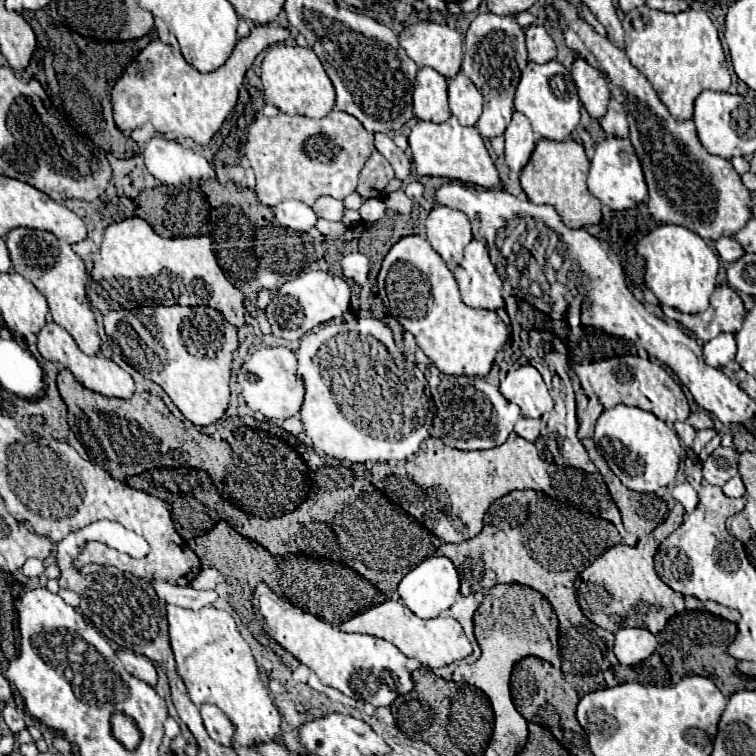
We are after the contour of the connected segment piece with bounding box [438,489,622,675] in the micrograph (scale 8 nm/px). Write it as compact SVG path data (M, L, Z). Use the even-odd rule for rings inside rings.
M512 491L500 499L496 499L490 505L490 511L484 519L484 529L474 537L458 545L446 545L442 543L438 549L438 555L448 557L452 563L456 563L456 569L460 571L460 583L462 593L478 593L488 591L490 587L498 583L520 583L528 585L536 591L540 591L554 607L558 621L560 621L560 655L562 655L562 671L570 675L596 675L600 671L606 671L612 667L612 645L614 635L606 629L596 627L592 621L584 617L580 611L580 605L576 601L576 589L574 579L592 565L604 551L618 545L622 539L616 531L616 527L610 521L604 521L600 517L580 513L578 509L570 507L566 503L560 503L544 493L540 493L540 499L536 491Z

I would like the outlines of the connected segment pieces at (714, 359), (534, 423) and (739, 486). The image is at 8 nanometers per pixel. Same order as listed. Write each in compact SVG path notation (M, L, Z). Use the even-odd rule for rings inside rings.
M720 333L718 337L714 337L712 341L704 343L702 347L704 351L704 361L710 367L724 367L726 363L730 363L736 355L736 341L732 333Z
M522 417L516 425L514 425L514 433L520 435L526 441L536 441L536 437L540 435L539 421L532 418Z
M732 477L732 479L724 485L724 493L726 493L728 497L744 497L746 489L744 489L742 479L740 479L740 477Z

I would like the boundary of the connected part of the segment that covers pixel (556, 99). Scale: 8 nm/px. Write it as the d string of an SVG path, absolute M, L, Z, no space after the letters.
M548 61L544 65L528 63L516 87L514 109L530 119L534 133L540 137L552 141L564 141L570 137L570 133L580 123L580 99L570 71L556 61Z

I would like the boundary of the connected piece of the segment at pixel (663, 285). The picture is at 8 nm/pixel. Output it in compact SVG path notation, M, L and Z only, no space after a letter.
M658 225L636 245L644 257L644 283L662 305L670 305L682 313L700 313L708 309L708 299L716 287L718 257L704 239L680 225Z

